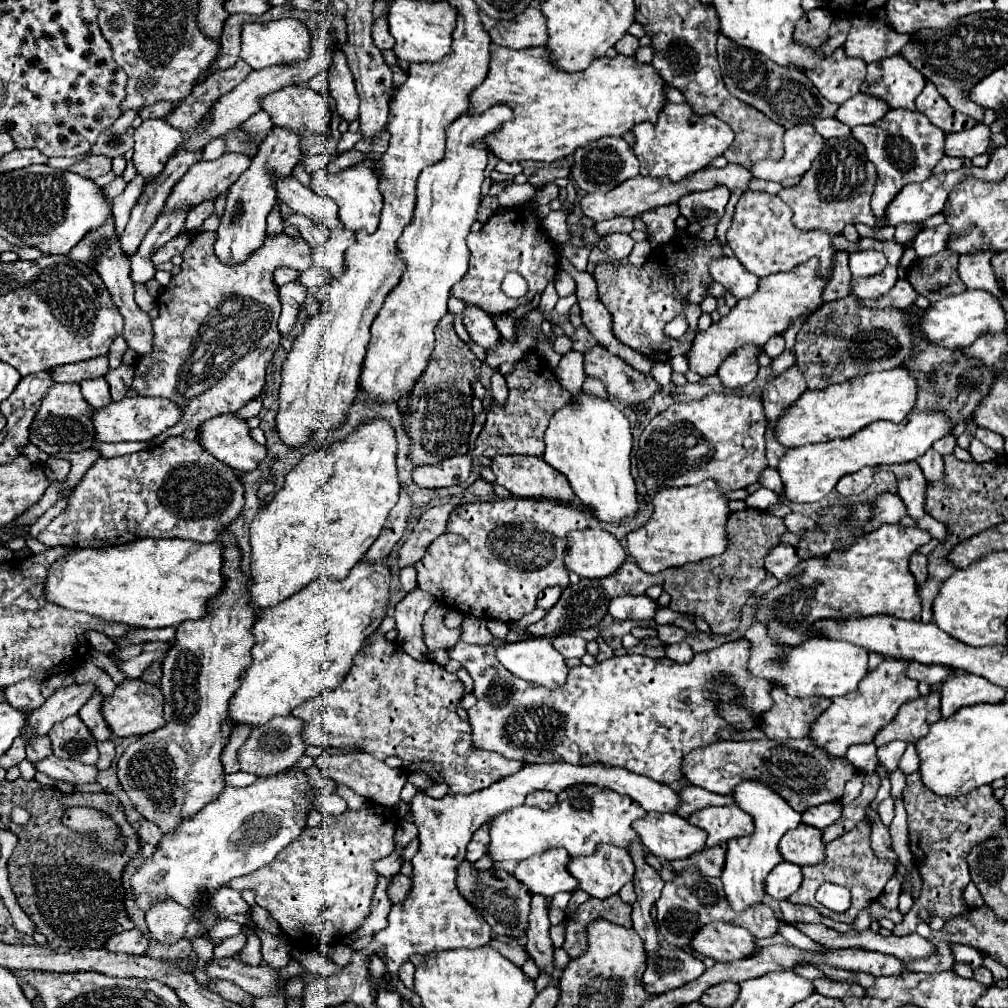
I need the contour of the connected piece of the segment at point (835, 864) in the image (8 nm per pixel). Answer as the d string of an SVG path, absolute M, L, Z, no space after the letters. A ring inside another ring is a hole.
M863 820L859 826L855 826L851 832L843 834L841 838L833 840L831 844L827 844L827 852L825 852L825 860L821 864L815 864L815 866L805 866L803 868L803 884L797 892L793 892L787 900L791 904L799 904L799 906L811 906L811 908L817 908L823 916L831 918L831 920L839 920L839 922L853 922L855 916L871 902L871 900L877 900L879 894L883 892L887 880L895 874L895 866L889 864L889 862L883 862L879 860L871 846L869 846L869 824L867 820ZM823 882L835 882L839 886L845 886L849 892L851 892L851 908L843 914L839 912L831 912L829 908L825 906L819 906L819 902L815 900L815 892L817 888L823 884Z

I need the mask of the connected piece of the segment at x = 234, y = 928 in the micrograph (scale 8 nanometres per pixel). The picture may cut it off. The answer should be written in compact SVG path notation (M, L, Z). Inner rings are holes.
M223 918L223 920L221 920L221 924L217 924L217 926L211 930L211 934L209 934L209 936L211 936L213 940L221 942L221 940L225 940L225 938L229 938L229 936L239 934L239 932L241 932L241 924L231 922L231 920Z

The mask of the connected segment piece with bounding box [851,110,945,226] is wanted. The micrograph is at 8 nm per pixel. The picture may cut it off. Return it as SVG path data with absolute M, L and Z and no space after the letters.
M889 110L883 120L889 120L887 126L855 126L851 134L865 146L865 152L869 160L877 168L877 184L875 192L871 196L871 208L873 216L879 226L885 226L885 214L887 214L887 204L901 192L905 184L911 182L923 182L931 176L933 168L937 162L945 156L943 146L945 146L945 134L941 128L935 128L931 120L927 120L921 112L917 110Z

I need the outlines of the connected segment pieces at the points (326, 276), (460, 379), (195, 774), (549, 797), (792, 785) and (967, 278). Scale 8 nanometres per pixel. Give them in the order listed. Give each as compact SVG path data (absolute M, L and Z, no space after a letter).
M311 266L309 270L303 270L297 280L305 288L323 288L323 286L327 286L327 280L331 280L331 274L325 272L325 268Z
M437 340L431 360L415 382L411 396L411 416L403 416L409 436L413 438L411 460L421 464L437 464L445 458L467 454L469 432L473 426L473 382L479 380L481 360L469 350L463 340Z
M223 530L221 544L225 548L223 592L215 600L211 600L211 610L205 618L195 620L195 622L183 622L177 628L177 640L173 648L167 652L167 656L163 658L163 678L161 678L159 688L165 696L167 724L155 732L141 736L137 742L133 742L117 762L119 782L125 788L127 796L131 798L133 806L145 820L157 824L163 834L173 832L183 820L199 814L211 800L217 800L219 792L225 788L225 772L221 764L221 754L225 746L229 744L229 736L235 728L235 724L231 724L229 720L229 704L231 704L229 700L239 690L241 676L251 664L251 646L255 644L251 628L255 622L255 610L249 606L247 578L239 568L241 554L235 544L235 538Z
M531 792L531 796L527 796L525 804L527 806L537 806L537 808L551 808L557 802L557 794L553 792Z
M785 738L785 740L751 740L751 742L715 742L699 748L685 758L685 778L711 790L715 794L731 794L743 780L759 780L773 788L793 810L805 812L807 808L837 802L843 796L843 786L857 774L857 768L847 758L827 756L811 738Z
M983 250L983 252L973 252L967 256L961 256L957 270L967 288L987 290L987 292L995 294L997 298L1001 298L1001 288L995 280L993 268L991 268L991 256L995 256L995 254L997 252Z

